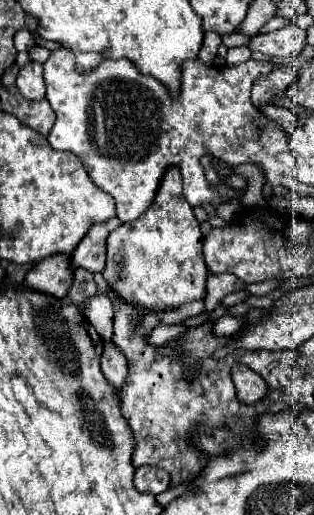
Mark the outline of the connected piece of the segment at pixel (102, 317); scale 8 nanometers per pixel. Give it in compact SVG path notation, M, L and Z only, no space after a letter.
M96 295L96 297L90 297L86 303L84 303L84 315L86 319L94 325L94 329L98 331L98 335L104 339L104 341L110 341L112 339L112 317L114 317L114 311L112 311L112 301L108 295Z

